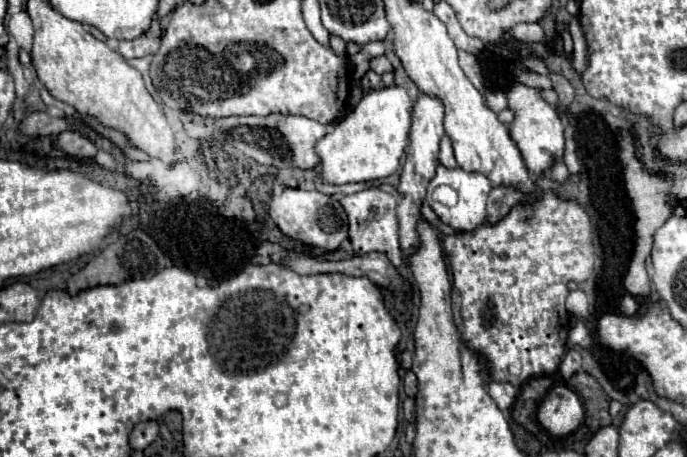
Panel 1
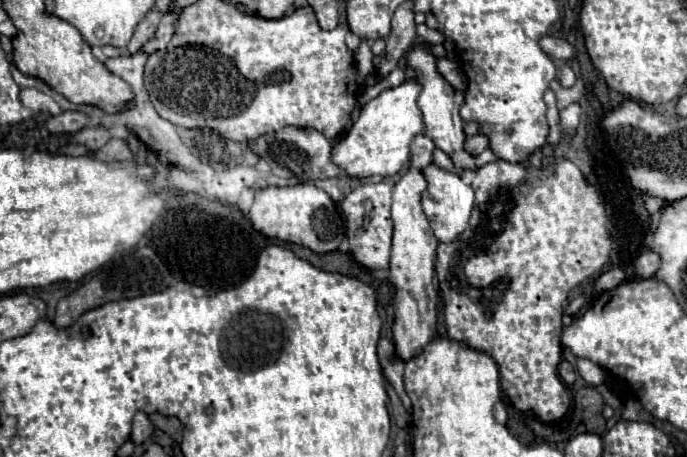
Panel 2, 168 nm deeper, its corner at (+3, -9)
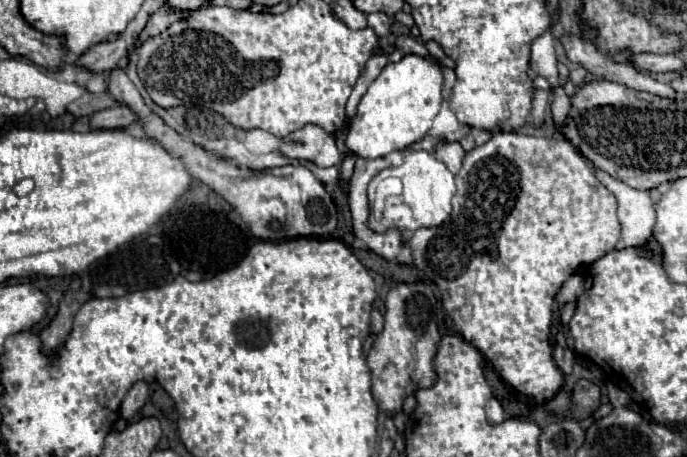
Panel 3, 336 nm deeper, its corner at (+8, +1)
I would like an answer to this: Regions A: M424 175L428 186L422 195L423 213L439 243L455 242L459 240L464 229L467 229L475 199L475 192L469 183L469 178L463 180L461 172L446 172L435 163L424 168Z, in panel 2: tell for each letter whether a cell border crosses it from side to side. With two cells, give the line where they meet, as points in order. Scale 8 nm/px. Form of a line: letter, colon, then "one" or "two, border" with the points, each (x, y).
A: one

